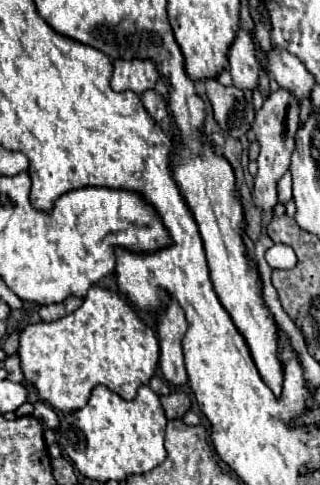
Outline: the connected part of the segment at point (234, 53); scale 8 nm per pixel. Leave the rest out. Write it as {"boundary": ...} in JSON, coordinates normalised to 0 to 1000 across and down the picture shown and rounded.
{"boundary":[[[747,66],[722,103],[716,103],[716,148],[728,173],[753,186],[791,186],[809,165],[809,128],[797,120],[791,78],[766,66]]]}

